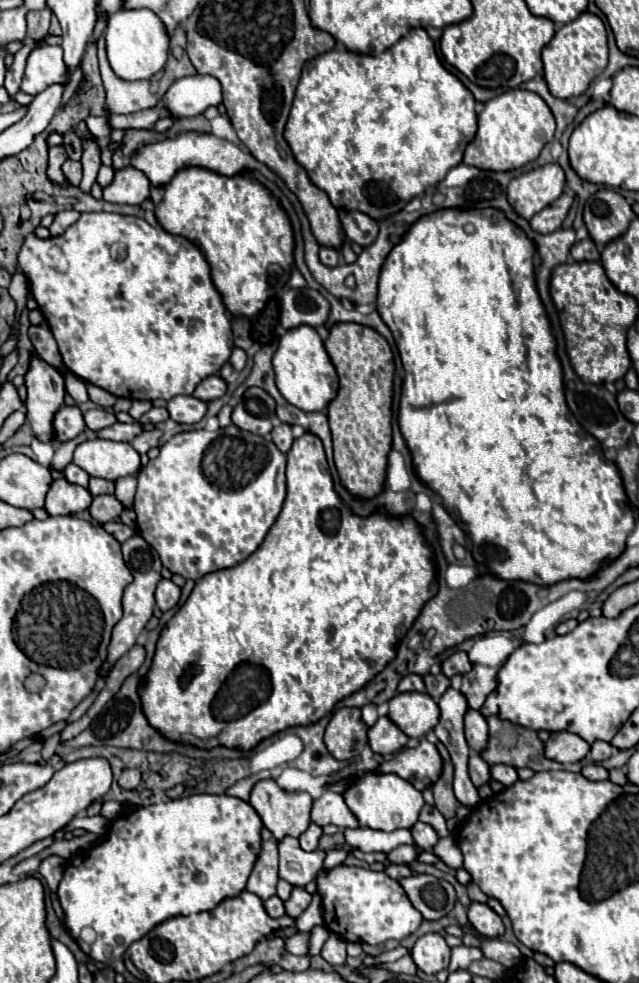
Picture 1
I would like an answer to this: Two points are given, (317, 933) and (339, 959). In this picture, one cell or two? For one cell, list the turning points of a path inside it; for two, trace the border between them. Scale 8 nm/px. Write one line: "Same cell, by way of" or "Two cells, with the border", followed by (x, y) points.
Two cells, with the border (320, 955), (323, 945), (325, 945), (325, 943), (329, 940), (330, 932)

